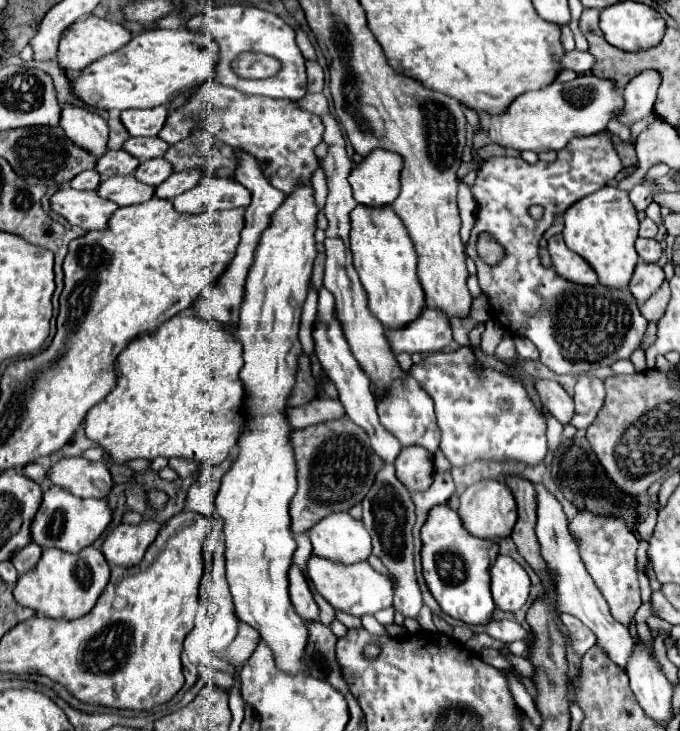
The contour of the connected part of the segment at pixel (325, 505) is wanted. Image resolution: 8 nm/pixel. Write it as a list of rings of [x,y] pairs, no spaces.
[[[344,415],[338,421],[328,421],[328,423],[320,423],[320,425],[294,431],[292,443],[296,449],[296,463],[298,463],[298,491],[290,503],[292,533],[306,533],[312,529],[312,525],[316,525],[326,515],[336,513],[336,511],[348,511],[350,507],[360,503],[366,497],[368,489],[374,483],[376,473],[382,467],[380,457],[370,447],[368,435],[348,415]]]

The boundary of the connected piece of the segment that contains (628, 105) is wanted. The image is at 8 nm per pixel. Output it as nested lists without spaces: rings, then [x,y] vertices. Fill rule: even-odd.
[[[642,71],[636,75],[622,91],[624,97],[624,109],[618,117],[622,125],[632,125],[648,115],[652,115],[652,105],[656,101],[656,91],[660,85],[660,75],[658,71]]]

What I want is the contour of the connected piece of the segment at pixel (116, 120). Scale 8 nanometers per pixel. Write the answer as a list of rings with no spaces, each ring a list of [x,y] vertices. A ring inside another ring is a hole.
[[[110,111],[110,119],[108,119],[108,127],[110,127],[110,137],[108,137],[108,149],[120,149],[122,143],[130,137],[128,131],[124,129],[122,121],[120,121],[120,111]]]

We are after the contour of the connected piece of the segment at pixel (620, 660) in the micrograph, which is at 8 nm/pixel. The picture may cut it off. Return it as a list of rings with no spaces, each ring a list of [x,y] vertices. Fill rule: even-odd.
[[[536,485],[538,493],[538,525],[536,525],[536,535],[540,541],[540,551],[542,557],[548,565],[550,571],[558,575],[558,609],[560,613],[570,613],[578,617],[594,635],[596,635],[596,645],[620,667],[626,669],[626,663],[634,651],[634,639],[630,637],[630,631],[620,625],[608,611],[608,603],[604,601],[600,589],[596,589],[592,577],[584,569],[584,563],[580,559],[578,547],[572,541],[572,535],[568,531],[568,519],[562,511],[562,505],[556,501],[556,497],[544,487]]]

